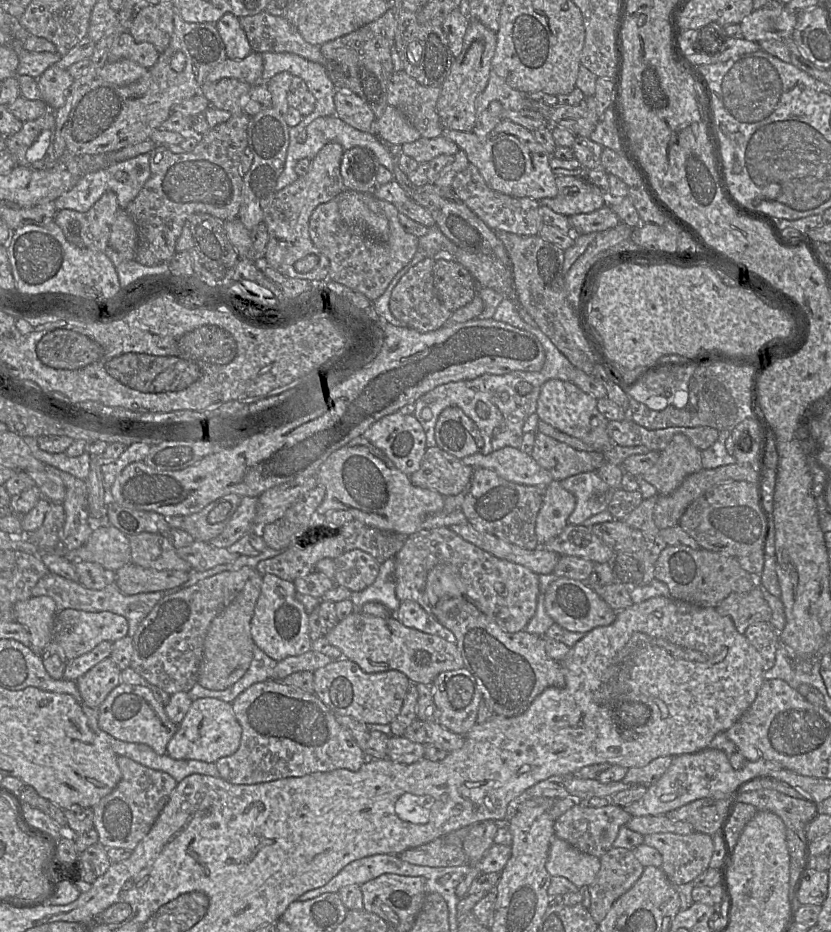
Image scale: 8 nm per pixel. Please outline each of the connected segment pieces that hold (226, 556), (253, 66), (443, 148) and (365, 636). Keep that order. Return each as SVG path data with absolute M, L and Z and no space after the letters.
M196 540L188 546L177 548L176 553L190 564L192 570L196 571L205 571L221 564L228 564L239 557L237 553L231 553L227 548L217 548L209 542Z
M252 51L241 60L226 58L206 76L206 81L217 82L223 78L234 78L250 85L261 81L264 63L261 53Z
M444 136L423 138L402 145L403 153L418 163L430 162L440 155L455 155L460 148Z
M354 611L332 629L325 638L342 652L342 658L356 663L366 673L396 670L402 672L411 684L431 684L442 672L464 667L463 658L455 643L444 638L404 626L395 614L380 618Z

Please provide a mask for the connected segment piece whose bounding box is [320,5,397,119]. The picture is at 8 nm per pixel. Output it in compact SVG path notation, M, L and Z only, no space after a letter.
M389 5L389 9L378 19L320 46L326 59L326 72L336 90L357 94L372 109L376 119L388 106L388 85L394 73L391 50L395 44L396 28L395 10Z

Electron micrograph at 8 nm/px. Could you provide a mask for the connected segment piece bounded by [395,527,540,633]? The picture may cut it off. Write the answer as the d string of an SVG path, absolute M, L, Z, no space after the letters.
M437 527L421 529L408 536L402 549L395 555L395 592L399 601L415 601L429 614L432 614L433 610L433 606L428 602L431 592L439 597L437 603L440 600L465 597L503 630L516 633L525 629L536 612L540 581L539 575L527 567L495 557L464 540L449 527Z

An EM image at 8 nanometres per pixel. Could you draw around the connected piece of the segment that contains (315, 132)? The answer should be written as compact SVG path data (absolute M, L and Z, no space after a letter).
M336 115L329 117L319 117L312 121L306 128L306 139L303 143L296 142L296 139L290 139L290 145L288 145L286 160L282 173L277 179L275 192L278 192L286 186L292 184L298 179L298 175L295 172L295 166L301 159L313 160L320 149L330 142L338 143L342 146L343 150L349 150L354 147L363 147L371 150L377 157L380 166L378 168L378 174L376 176L376 187L380 187L392 181L394 162L386 143L383 142L375 133L360 131L349 124L345 123Z

